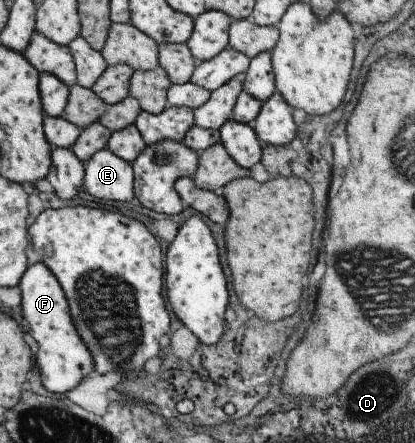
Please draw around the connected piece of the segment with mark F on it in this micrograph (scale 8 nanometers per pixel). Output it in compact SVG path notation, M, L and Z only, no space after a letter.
M43 263L30 265L20 279L22 313L35 339L36 365L43 385L53 393L74 390L94 369L94 359L87 344L79 335L63 288L53 272Z

